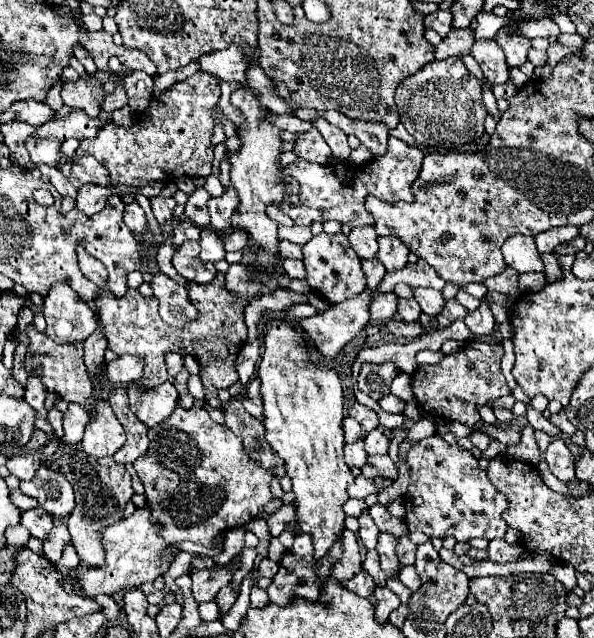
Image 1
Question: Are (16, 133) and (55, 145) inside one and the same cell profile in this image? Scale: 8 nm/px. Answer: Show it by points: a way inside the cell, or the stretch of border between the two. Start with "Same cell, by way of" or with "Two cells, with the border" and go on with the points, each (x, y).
Two cells, with the border (34, 135), (29, 136), (25, 140), (26, 149), (28, 150), (29, 156), (31, 157), (31, 160), (34, 162), (34, 165)

